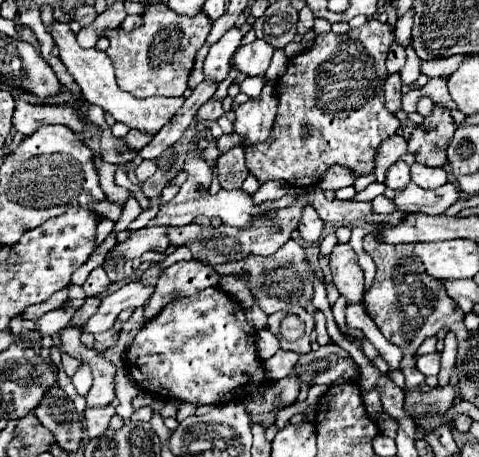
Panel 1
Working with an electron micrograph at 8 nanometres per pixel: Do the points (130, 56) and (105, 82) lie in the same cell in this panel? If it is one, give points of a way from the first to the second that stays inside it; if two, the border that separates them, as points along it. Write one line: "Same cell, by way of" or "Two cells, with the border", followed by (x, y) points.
Two cells, with the border (106, 52), (108, 58), (115, 66), (117, 85), (123, 91), (138, 98), (154, 96), (184, 97)

